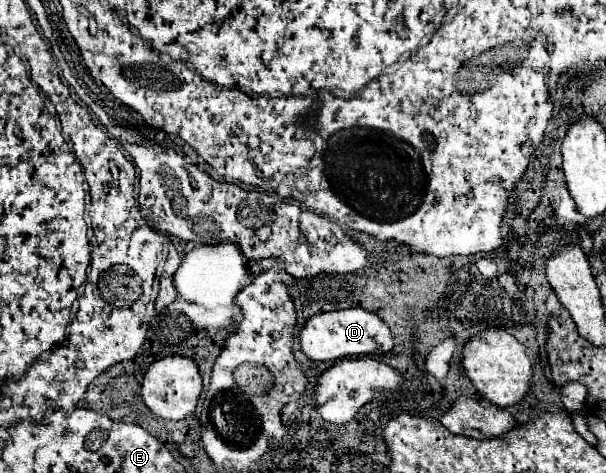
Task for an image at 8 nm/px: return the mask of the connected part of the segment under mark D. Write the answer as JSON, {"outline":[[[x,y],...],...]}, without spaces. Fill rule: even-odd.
{"outline":[[[343,309],[313,315],[301,329],[301,349],[313,361],[335,361],[347,357],[389,353],[393,347],[393,333],[389,325],[375,313],[363,309]]]}

